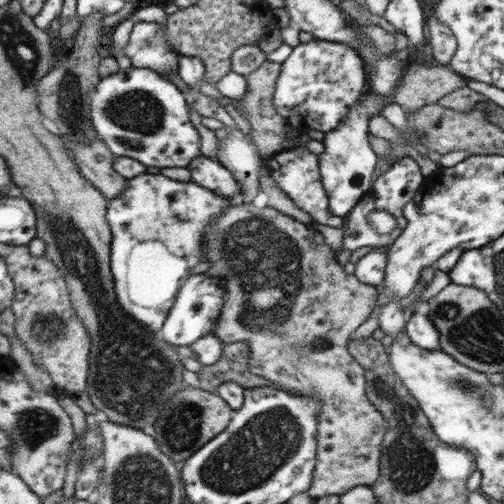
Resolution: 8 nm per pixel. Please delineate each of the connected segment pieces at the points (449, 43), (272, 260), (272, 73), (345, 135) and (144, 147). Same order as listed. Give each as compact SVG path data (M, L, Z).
M430 14L426 20L426 36L431 60L435 64L448 65L457 49L452 29L436 15Z
M233 203L228 211L225 211L220 218L216 218L212 225L208 225L205 238L204 260L212 262L212 266L206 271L208 275L220 278L222 289L225 294L225 304L223 305L221 316L212 330L212 335L218 337L222 343L246 342L252 352L250 361L250 370L258 376L262 376L282 388L288 388L292 396L316 396L322 402L322 411L318 413L318 435L316 435L317 452L316 466L314 467L314 476L310 483L310 494L314 499L326 495L341 495L348 492L351 488L360 485L372 486L379 476L379 462L381 457L381 445L383 438L388 430L388 423L382 417L382 413L370 402L365 393L365 370L358 363L347 349L347 344L353 336L354 331L367 318L376 313L375 303L380 293L380 286L370 283L361 283L360 279L354 273L346 273L344 267L338 263L336 252L324 241L324 236L318 231L310 228L309 224L297 221L290 215L282 214L272 208L256 208L252 203L243 204Z
M266 59L258 69L245 76L248 91L238 99L236 110L251 124L250 136L258 148L262 158L269 159L271 155L283 151L282 142L286 139L284 125L287 121L274 108L273 100L276 92L276 79L280 75L281 63Z
M367 92L363 95L354 106L350 106L350 112L348 116L342 120L342 124L332 130L332 132L325 133L324 151L318 154L319 160L319 175L322 180L322 185L325 186L325 190L329 199L329 210L334 216L340 216L345 219L350 215L350 212L360 203L360 200L371 190L371 181L378 157L376 153L370 147L369 141L369 122L370 119L376 114L380 114L382 109L387 104L387 98L374 95Z
M130 67L101 78L88 97L90 122L110 152L116 157L134 158L144 167L184 168L200 155L200 134L189 116L184 93L172 81L149 68Z

